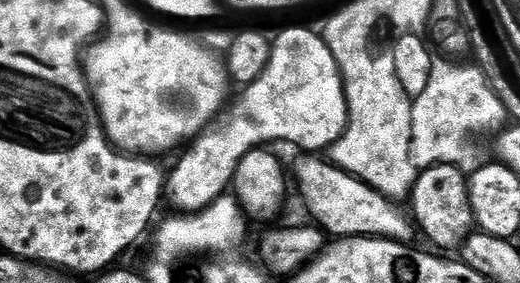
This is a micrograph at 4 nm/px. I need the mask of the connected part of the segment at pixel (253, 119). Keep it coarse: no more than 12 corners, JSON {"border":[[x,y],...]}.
{"border":[[273,35],[230,119],[169,171],[175,211],[231,189],[249,150],[322,152],[346,130],[325,37]]}

